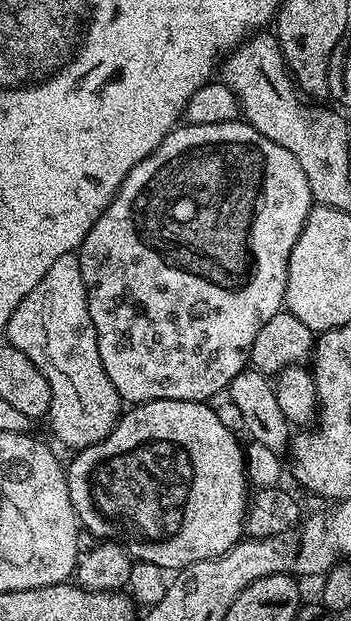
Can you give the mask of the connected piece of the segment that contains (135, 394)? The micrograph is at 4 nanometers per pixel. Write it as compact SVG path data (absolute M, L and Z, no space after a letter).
M242 119L211 125L179 124L152 151L152 155L148 155L140 163L136 163L132 171L128 171L112 203L108 203L100 219L92 223L92 231L88 231L84 243L76 251L80 259L80 275L84 275L88 315L92 315L92 327L96 327L100 363L104 363L104 371L108 379L112 379L112 387L116 387L123 402L206 403L211 400L209 397L216 396L221 389L222 392L229 390L230 381L247 368L250 344L252 339L256 339L260 327L264 327L264 323L268 323L272 315L283 312L288 283L288 259L292 255L292 247L296 247L296 239L300 239L300 231L314 204L308 178L300 163L296 163L292 151L284 151L284 147L280 147L280 143L272 143L272 139L264 139L260 131L256 131Z

